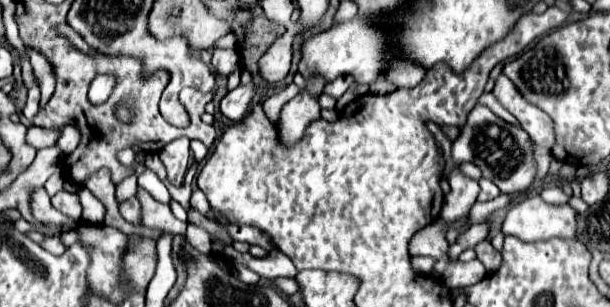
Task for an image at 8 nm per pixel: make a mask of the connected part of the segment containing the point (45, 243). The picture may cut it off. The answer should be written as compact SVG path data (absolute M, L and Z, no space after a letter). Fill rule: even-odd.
M60 236L46 238L46 240L42 240L40 246L42 246L44 250L48 250L50 254L54 254L54 256L60 256L60 254L64 252L64 246L62 246L62 242L60 242Z

